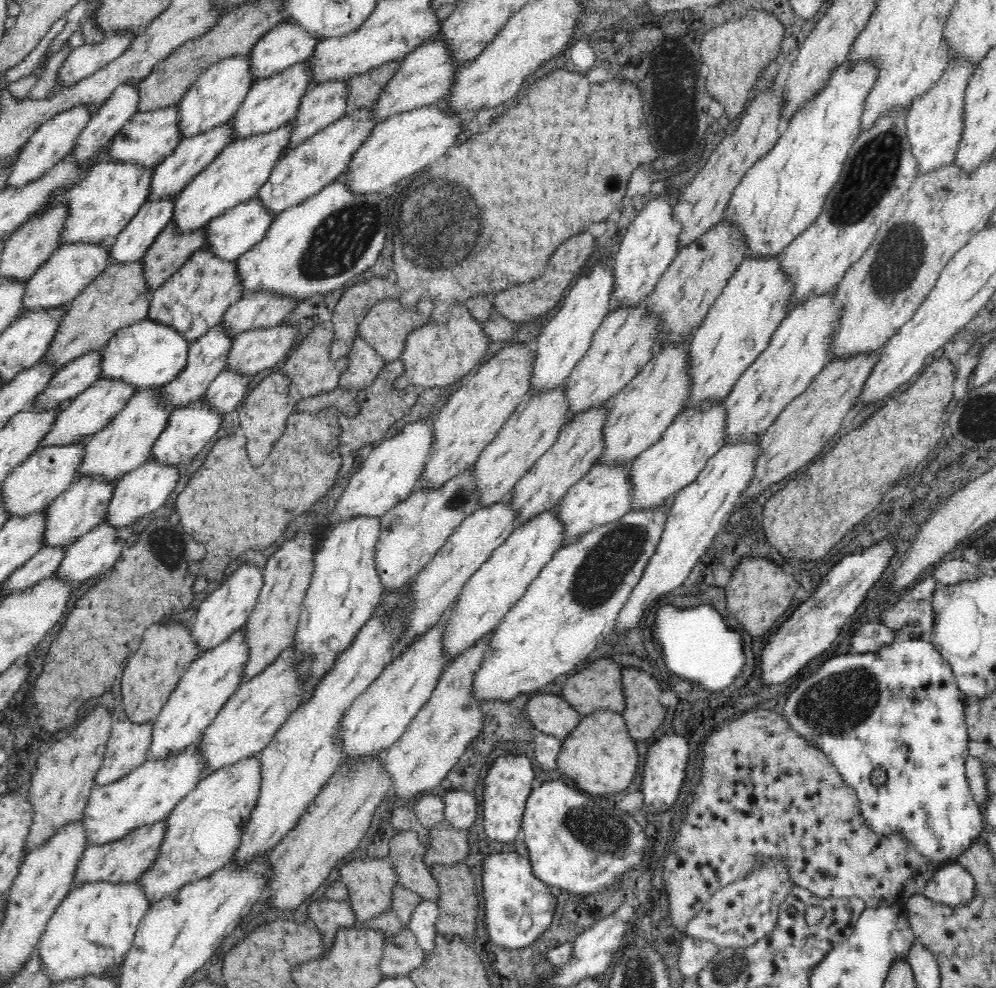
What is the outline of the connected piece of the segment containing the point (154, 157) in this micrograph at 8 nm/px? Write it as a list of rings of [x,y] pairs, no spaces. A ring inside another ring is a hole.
[[[178,105],[168,106],[166,109],[158,109],[144,113],[134,113],[111,141],[108,159],[117,161],[117,164],[140,165],[155,167],[166,156],[176,150],[176,146],[183,139],[177,132]]]

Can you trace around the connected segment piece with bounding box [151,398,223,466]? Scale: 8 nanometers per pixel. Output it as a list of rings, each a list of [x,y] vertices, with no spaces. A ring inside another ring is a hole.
[[[202,399],[184,409],[175,410],[168,417],[167,425],[160,436],[153,442],[151,458],[160,465],[177,466],[191,461],[193,456],[202,452],[202,448],[210,442],[210,438],[218,432],[223,415],[214,413],[212,408],[205,408]]]

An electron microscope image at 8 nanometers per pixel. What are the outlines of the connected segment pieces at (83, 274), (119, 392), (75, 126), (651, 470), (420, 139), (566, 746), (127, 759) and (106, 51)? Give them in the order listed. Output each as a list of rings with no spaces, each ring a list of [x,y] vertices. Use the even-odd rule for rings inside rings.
[[[64,244],[62,248],[58,246],[52,256],[25,282],[19,316],[69,305],[109,264],[108,247],[103,244]]]
[[[99,378],[90,388],[69,401],[57,414],[49,431],[41,438],[38,448],[50,449],[56,446],[76,445],[100,432],[108,422],[122,410],[136,392],[132,385],[122,381],[106,381]]]
[[[74,106],[70,110],[52,115],[46,122],[41,123],[34,134],[30,136],[28,143],[18,153],[12,162],[12,166],[9,166],[10,173],[7,178],[7,185],[22,189],[28,183],[42,178],[48,170],[54,168],[64,157],[70,156],[76,146],[78,136],[84,130],[92,112],[93,109],[88,106]]]
[[[702,399],[700,403],[688,404],[683,411],[680,411],[671,425],[661,434],[660,440],[649,446],[642,454],[639,454],[631,462],[630,476],[634,480],[634,498],[631,511],[638,508],[652,508],[654,504],[660,504],[662,500],[673,498],[682,488],[692,483],[697,474],[706,466],[707,460],[720,450],[724,441],[724,434],[727,428],[727,399]]]
[[[426,105],[416,110],[410,110],[410,112],[407,113],[396,114],[394,117],[390,117],[386,121],[380,122],[378,125],[375,125],[375,128],[372,129],[372,132],[369,134],[368,138],[365,139],[365,142],[357,148],[356,154],[354,154],[353,157],[349,159],[349,163],[338,176],[337,180],[340,180],[341,184],[344,184],[345,188],[349,192],[352,192],[354,194],[374,194],[376,192],[389,191],[390,188],[394,188],[394,184],[396,184],[398,180],[402,180],[402,178],[406,178],[406,176],[410,176],[410,174],[418,172],[418,170],[420,170],[422,166],[428,166],[428,164],[431,164],[432,161],[446,154],[448,150],[450,150],[452,146],[454,146],[455,141],[457,140],[457,136],[459,136],[459,133],[463,130],[461,127],[461,123],[465,121],[465,118],[467,121],[467,117],[460,114],[456,114],[456,116],[453,117],[451,114],[442,113],[441,110],[438,110],[435,106],[432,105]]]
[[[596,709],[592,714],[582,716],[572,732],[561,741],[556,765],[557,771],[574,780],[579,791],[614,794],[624,790],[637,772],[638,753],[621,713]]]
[[[126,711],[116,712],[112,720],[111,735],[102,767],[95,778],[95,785],[116,782],[142,766],[148,759],[154,721],[133,723]]]
[[[121,33],[119,36],[106,36],[102,43],[87,44],[74,48],[68,54],[58,72],[58,86],[71,86],[89,78],[96,70],[116,60],[129,48],[137,34]]]

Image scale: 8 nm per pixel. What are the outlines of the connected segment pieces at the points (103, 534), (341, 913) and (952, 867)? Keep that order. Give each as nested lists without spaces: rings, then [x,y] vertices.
[[[102,523],[92,529],[88,534],[78,537],[75,544],[66,549],[66,556],[61,560],[55,574],[67,582],[72,582],[72,588],[80,587],[84,580],[102,576],[104,572],[111,569],[119,560],[120,554],[126,544],[126,540],[132,534],[132,526],[124,529],[114,529],[112,526]]]
[[[323,897],[312,901],[307,910],[310,920],[314,921],[321,934],[326,949],[332,946],[338,927],[358,925],[351,903],[347,900],[332,901]]]
[[[956,860],[944,865],[924,886],[923,896],[941,903],[956,906],[968,903],[973,897],[975,881],[972,875]]]

